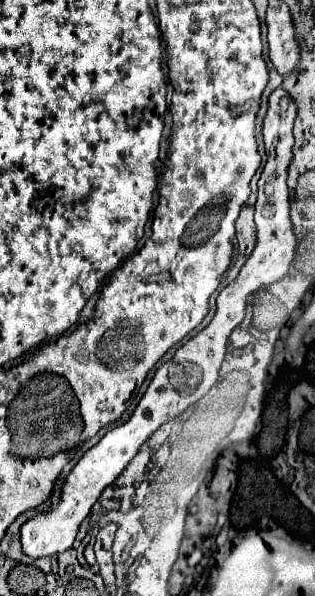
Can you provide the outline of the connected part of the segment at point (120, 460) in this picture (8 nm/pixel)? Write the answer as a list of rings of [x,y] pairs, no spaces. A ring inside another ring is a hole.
[[[275,89],[269,97],[269,111],[263,121],[263,139],[265,139],[265,153],[267,153],[267,165],[263,169],[263,175],[259,179],[259,195],[255,205],[255,223],[257,223],[257,247],[253,249],[251,257],[241,267],[237,279],[227,285],[217,297],[217,313],[213,321],[199,331],[195,337],[191,337],[185,345],[181,345],[175,353],[175,357],[161,365],[147,387],[141,403],[137,405],[131,419],[123,425],[117,425],[105,433],[105,437],[91,447],[79,463],[73,467],[71,475],[67,477],[61,493],[61,501],[55,509],[41,513],[33,519],[29,519],[21,527],[21,545],[23,553],[29,557],[47,557],[67,551],[75,535],[79,531],[81,521],[89,515],[93,503],[99,499],[101,491],[111,485],[123,469],[133,461],[133,457],[139,453],[141,445],[167,421],[179,417],[187,407],[197,403],[215,383],[219,377],[221,363],[225,361],[227,341],[233,329],[245,319],[245,311],[249,305],[249,297],[257,291],[263,291],[271,287],[273,283],[281,281],[291,267],[291,261],[295,257],[297,237],[293,233],[293,223],[289,217],[289,191],[287,191],[287,169],[293,159],[293,123],[297,117],[297,107],[293,107],[293,99],[285,89]],[[183,365],[193,365],[195,369],[181,369]]]

